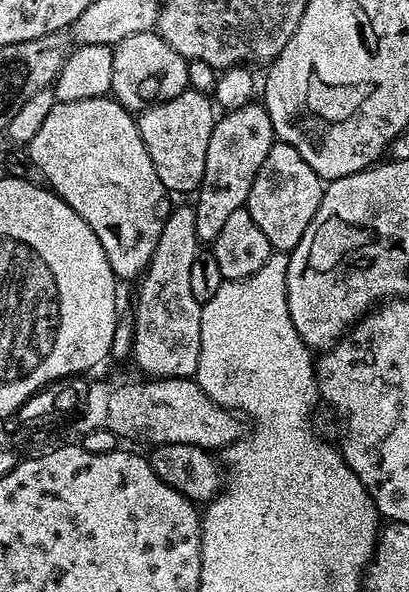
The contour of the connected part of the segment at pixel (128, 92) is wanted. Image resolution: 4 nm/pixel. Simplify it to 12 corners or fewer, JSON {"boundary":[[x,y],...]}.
{"boundary":[[157,31],[113,45],[113,99],[138,114],[189,89]]}

